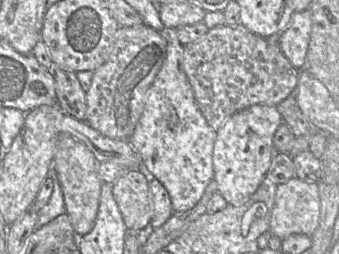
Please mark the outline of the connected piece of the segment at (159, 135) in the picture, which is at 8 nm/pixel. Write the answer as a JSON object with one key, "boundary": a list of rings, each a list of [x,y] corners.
{"boundary":[[[164,28],[159,33],[167,42],[166,57],[146,93],[142,115],[128,141],[140,154],[142,169],[150,178],[159,180],[168,191],[173,212],[181,213],[192,209],[199,202],[206,187],[213,180],[213,149],[217,131],[203,116],[193,88],[183,70],[184,45],[177,39],[175,28]]]}

